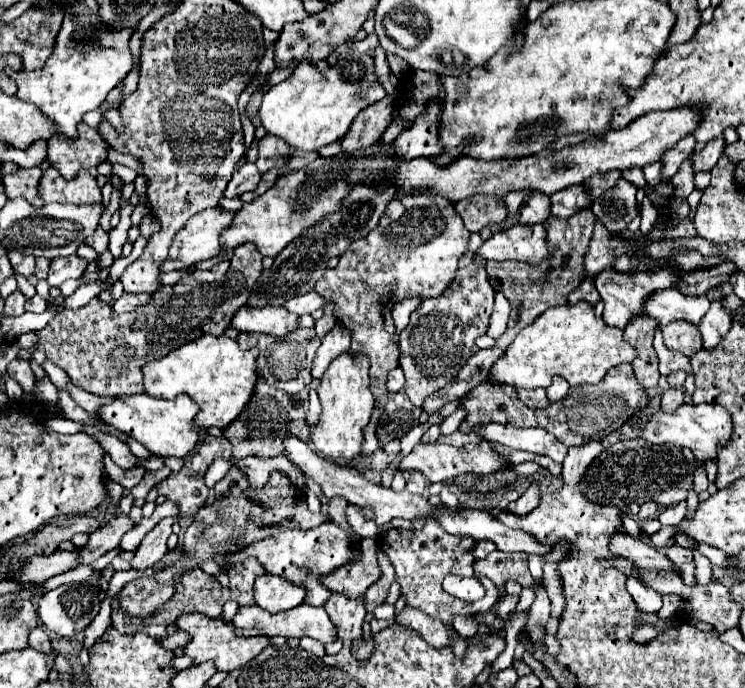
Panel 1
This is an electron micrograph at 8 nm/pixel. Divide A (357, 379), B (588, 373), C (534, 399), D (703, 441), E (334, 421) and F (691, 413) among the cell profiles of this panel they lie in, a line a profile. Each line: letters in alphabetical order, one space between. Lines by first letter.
A E
B
C
D F

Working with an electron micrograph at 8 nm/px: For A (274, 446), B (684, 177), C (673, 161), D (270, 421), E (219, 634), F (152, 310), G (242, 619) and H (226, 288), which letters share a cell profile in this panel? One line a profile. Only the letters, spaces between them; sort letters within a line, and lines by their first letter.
A D
B
C
E
F H
G

